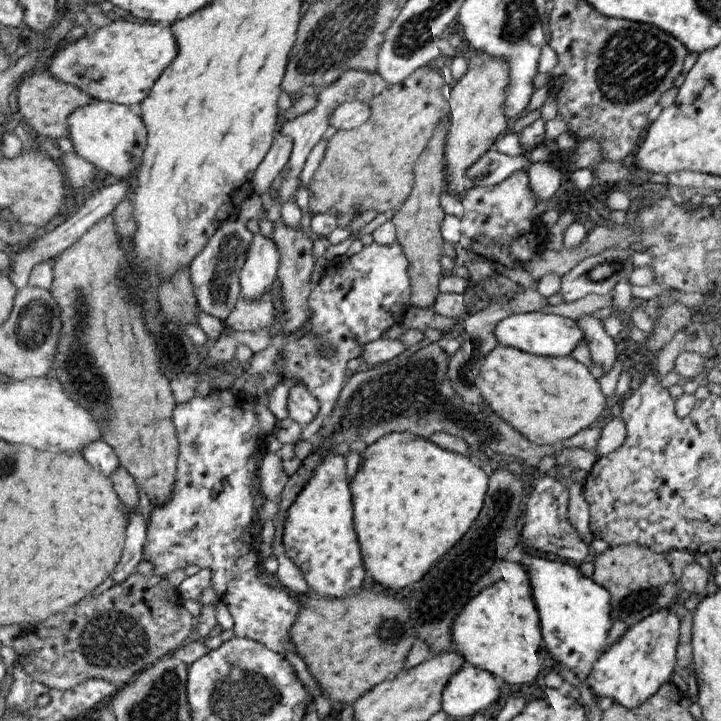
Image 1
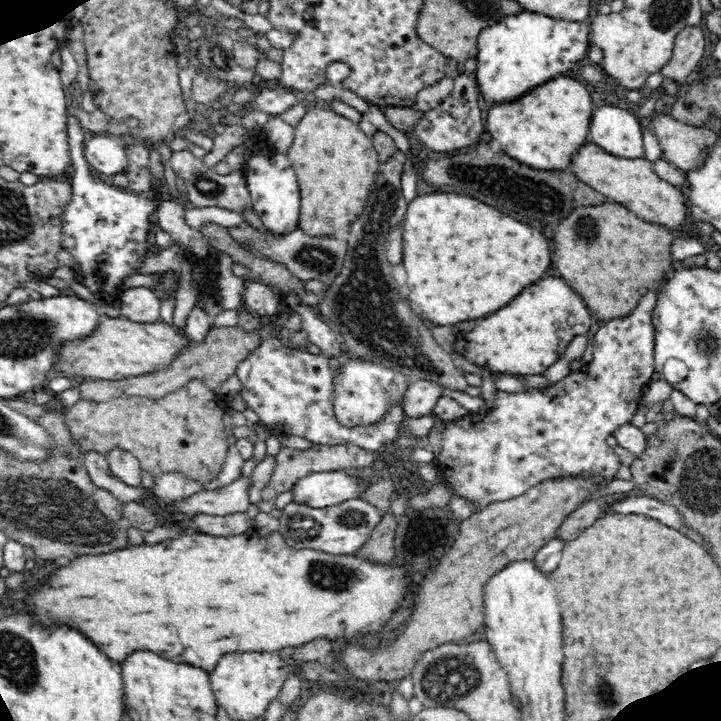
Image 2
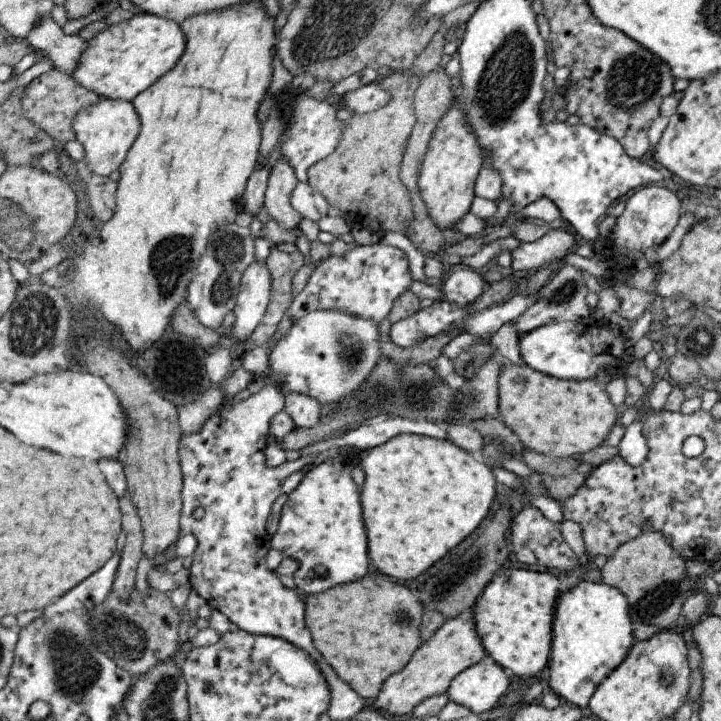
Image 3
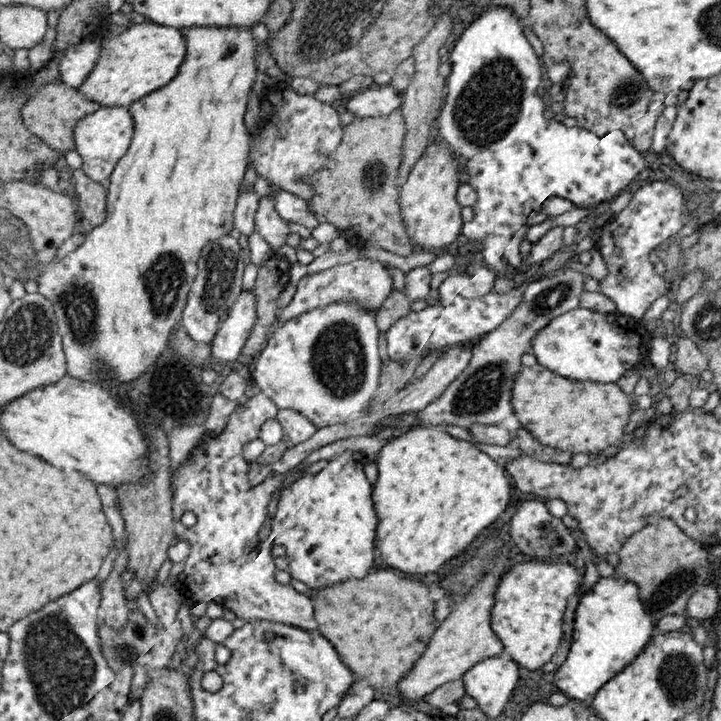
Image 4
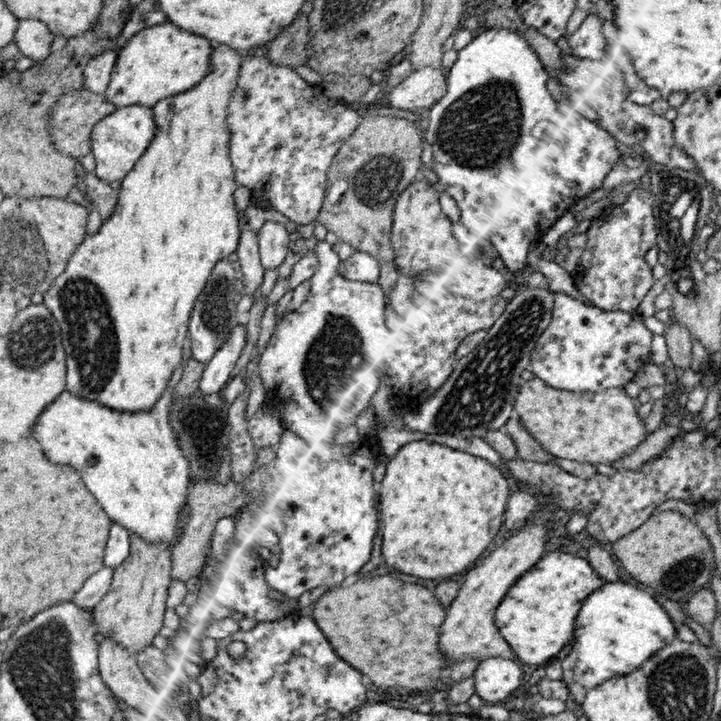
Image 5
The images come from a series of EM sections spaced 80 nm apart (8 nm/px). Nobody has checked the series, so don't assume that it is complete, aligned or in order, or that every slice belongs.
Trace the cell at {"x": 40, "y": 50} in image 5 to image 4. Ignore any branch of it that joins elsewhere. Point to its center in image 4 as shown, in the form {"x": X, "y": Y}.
{"x": 19, "y": 27}

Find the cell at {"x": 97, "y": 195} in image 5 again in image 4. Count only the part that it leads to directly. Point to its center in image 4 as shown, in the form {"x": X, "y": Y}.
{"x": 92, "y": 197}

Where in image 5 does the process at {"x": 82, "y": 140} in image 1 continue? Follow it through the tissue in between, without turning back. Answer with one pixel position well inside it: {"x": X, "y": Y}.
{"x": 118, "y": 142}

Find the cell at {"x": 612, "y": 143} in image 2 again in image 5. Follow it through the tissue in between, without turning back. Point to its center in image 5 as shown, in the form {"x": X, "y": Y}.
{"x": 494, "y": 679}

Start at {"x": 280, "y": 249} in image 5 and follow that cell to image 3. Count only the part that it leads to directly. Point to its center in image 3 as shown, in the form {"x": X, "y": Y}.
{"x": 279, "y": 208}

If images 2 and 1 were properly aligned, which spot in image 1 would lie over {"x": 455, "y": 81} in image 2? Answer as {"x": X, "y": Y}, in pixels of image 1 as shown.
{"x": 580, "y": 547}

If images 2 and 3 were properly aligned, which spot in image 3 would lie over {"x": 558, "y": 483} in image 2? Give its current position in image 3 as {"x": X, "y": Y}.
{"x": 171, "y": 495}

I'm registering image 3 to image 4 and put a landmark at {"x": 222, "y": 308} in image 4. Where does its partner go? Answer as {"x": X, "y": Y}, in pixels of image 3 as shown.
{"x": 229, "y": 301}

